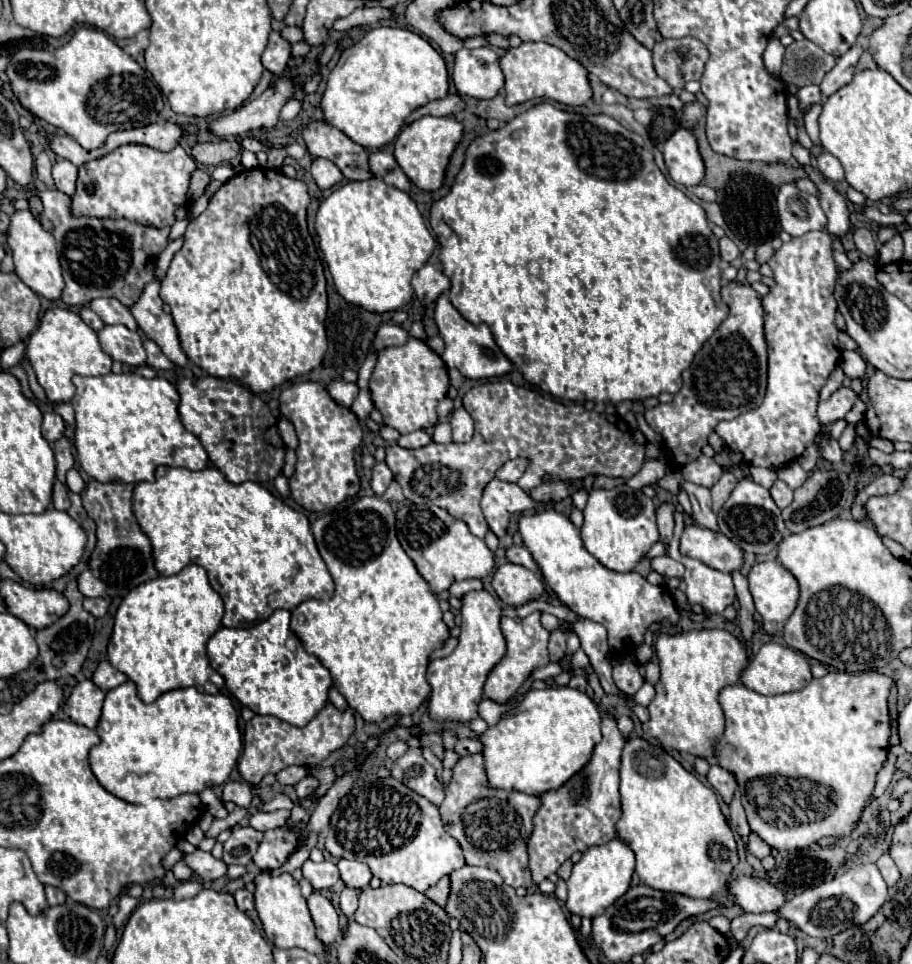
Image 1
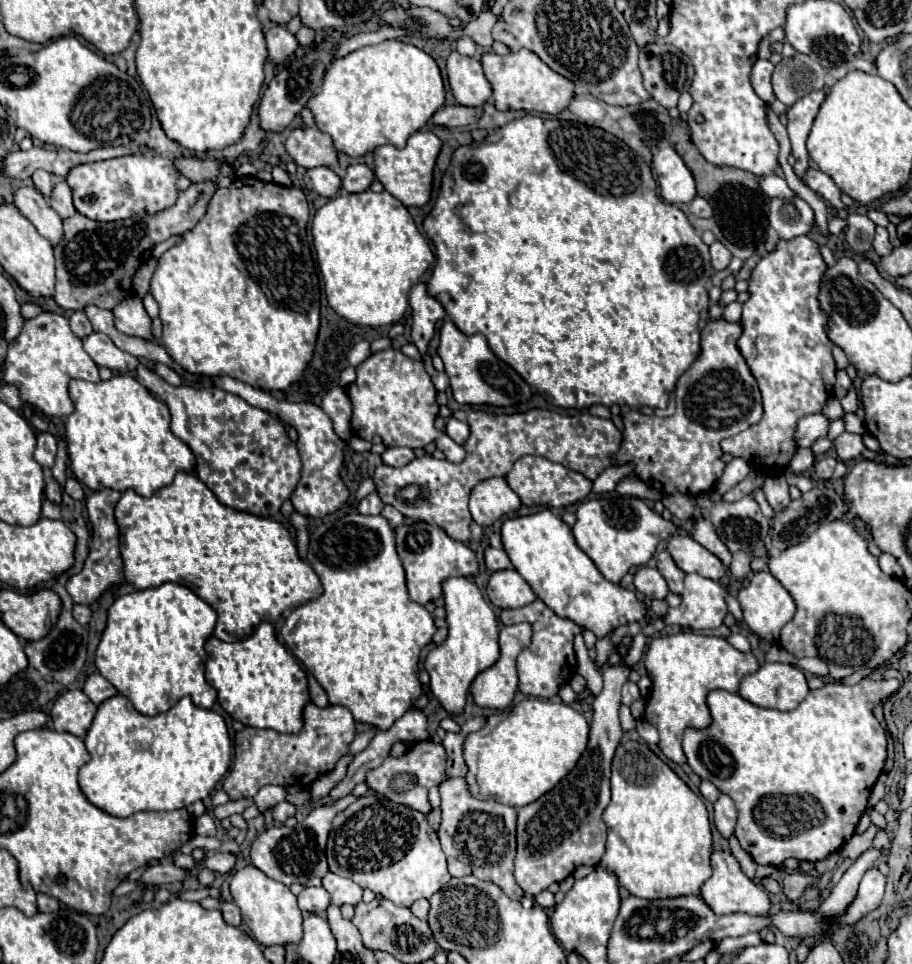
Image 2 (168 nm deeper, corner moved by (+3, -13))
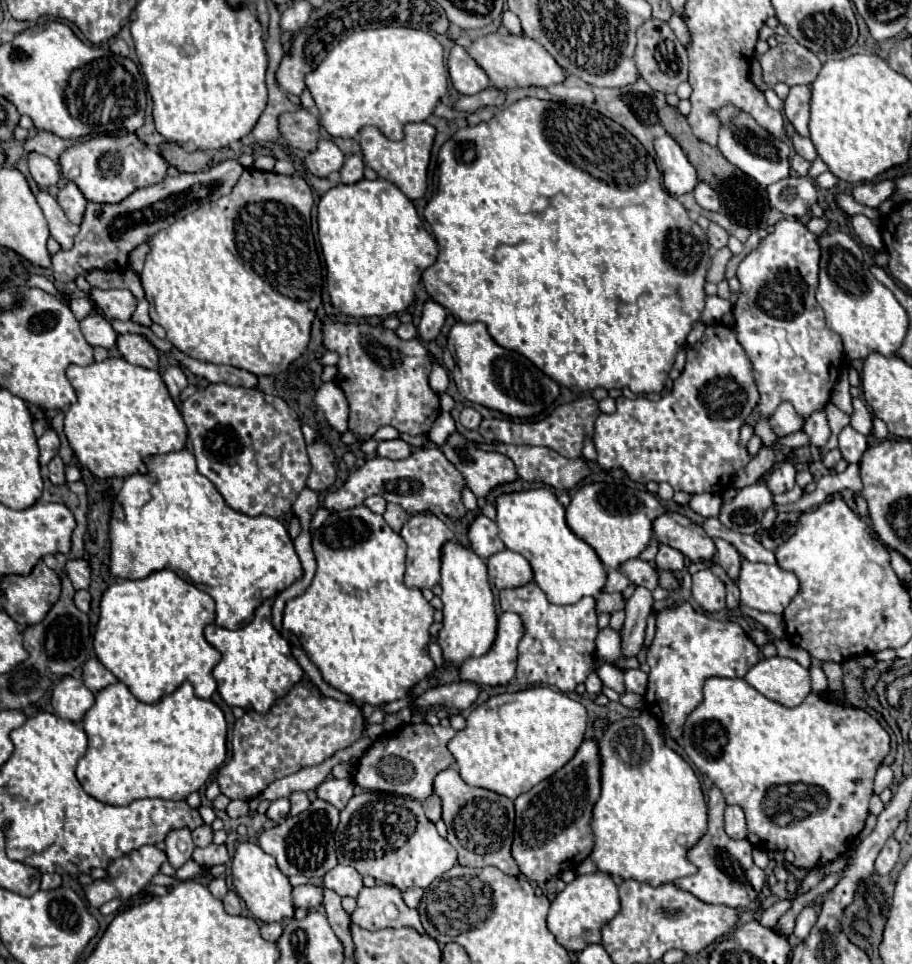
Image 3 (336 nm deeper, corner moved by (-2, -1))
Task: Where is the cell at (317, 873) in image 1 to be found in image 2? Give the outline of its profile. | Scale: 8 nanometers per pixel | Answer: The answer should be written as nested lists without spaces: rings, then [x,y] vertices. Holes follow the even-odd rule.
[[[319,886],[319,888],[305,888],[297,896],[297,900],[299,900],[299,908],[303,912],[311,912],[311,914],[323,914],[325,908],[331,902],[329,892],[323,886]]]

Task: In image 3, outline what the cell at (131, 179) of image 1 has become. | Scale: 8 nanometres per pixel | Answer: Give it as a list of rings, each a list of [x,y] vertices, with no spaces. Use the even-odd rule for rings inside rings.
[[[126,134],[122,138],[94,136],[68,148],[60,156],[60,166],[64,176],[76,182],[86,200],[100,204],[118,204],[128,198],[136,188],[146,188],[162,182],[168,170],[168,162],[164,160],[164,156],[138,140],[136,134]]]

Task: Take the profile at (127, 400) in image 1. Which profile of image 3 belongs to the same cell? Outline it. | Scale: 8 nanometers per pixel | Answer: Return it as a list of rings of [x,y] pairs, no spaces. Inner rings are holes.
[[[108,358],[84,368],[70,364],[66,376],[76,390],[78,402],[66,412],[64,432],[78,462],[94,476],[126,478],[138,472],[146,474],[144,458],[186,446],[186,424],[156,370],[138,368],[124,358]]]

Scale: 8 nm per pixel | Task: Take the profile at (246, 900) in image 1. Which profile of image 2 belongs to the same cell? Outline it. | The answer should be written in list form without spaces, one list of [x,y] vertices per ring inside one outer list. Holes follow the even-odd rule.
[[[223,902],[221,904],[221,914],[223,914],[227,924],[231,924],[231,926],[241,924],[241,914],[239,914],[239,908],[237,908],[235,902]]]

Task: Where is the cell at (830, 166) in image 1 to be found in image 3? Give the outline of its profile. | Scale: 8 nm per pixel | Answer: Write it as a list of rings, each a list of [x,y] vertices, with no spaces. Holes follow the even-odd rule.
[[[794,134],[794,150],[808,162],[814,162],[816,160],[816,150],[814,150],[814,144],[810,142],[810,138],[802,138],[798,134]]]

